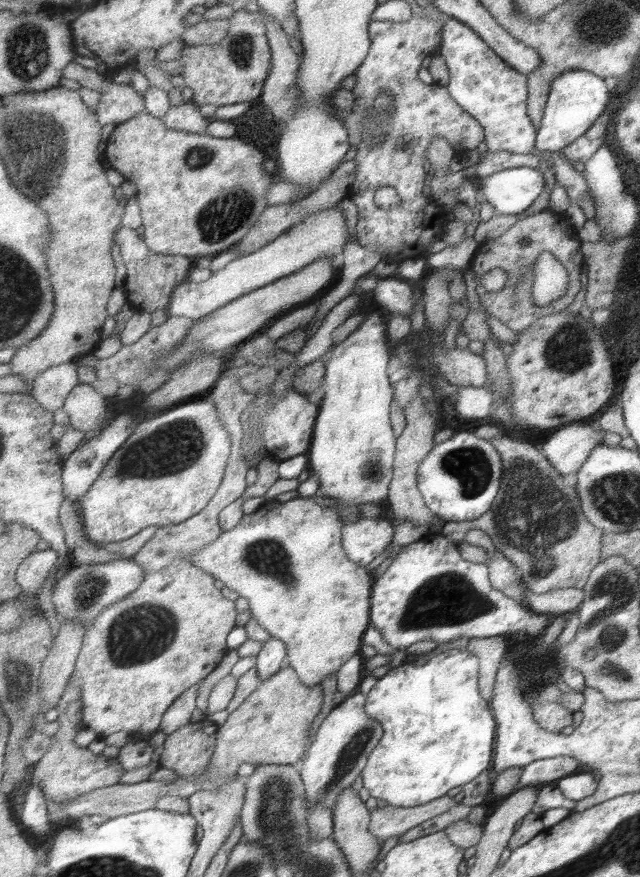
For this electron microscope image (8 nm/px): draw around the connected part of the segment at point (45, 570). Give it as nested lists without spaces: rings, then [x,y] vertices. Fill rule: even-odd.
[[[41,550],[41,552],[35,552],[31,554],[19,568],[17,572],[17,582],[23,586],[25,592],[39,592],[39,588],[45,584],[47,576],[51,572],[57,570],[57,564],[59,564],[61,554],[57,550]]]

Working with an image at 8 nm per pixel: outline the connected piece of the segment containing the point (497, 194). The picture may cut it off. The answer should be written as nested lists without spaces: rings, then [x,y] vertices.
[[[507,168],[481,180],[479,190],[481,198],[497,208],[497,214],[521,216],[545,192],[545,180],[539,168]]]

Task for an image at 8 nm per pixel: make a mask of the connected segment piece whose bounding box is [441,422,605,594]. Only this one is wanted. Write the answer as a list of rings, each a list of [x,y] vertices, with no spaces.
[[[489,422],[489,426],[479,426],[477,436],[493,442],[505,462],[503,486],[495,506],[479,520],[447,522],[441,534],[461,544],[473,528],[489,532],[495,546],[515,562],[535,594],[547,594],[561,588],[583,590],[589,584],[591,574],[601,564],[605,532],[591,524],[583,512],[577,486],[565,484],[565,476],[561,476],[551,460],[541,454],[537,444],[511,436],[509,430],[499,424],[491,424],[493,422]]]

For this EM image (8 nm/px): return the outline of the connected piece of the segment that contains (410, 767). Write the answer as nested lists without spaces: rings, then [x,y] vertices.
[[[447,650],[435,654],[425,664],[405,660],[393,666],[391,672],[375,684],[369,692],[367,714],[385,726],[385,738],[371,754],[363,772],[365,788],[371,792],[371,798],[383,800],[395,808],[415,808],[443,798],[457,786],[463,788],[489,770],[497,748],[499,720],[491,702],[481,692],[479,672],[481,660],[477,654],[469,650]]]

